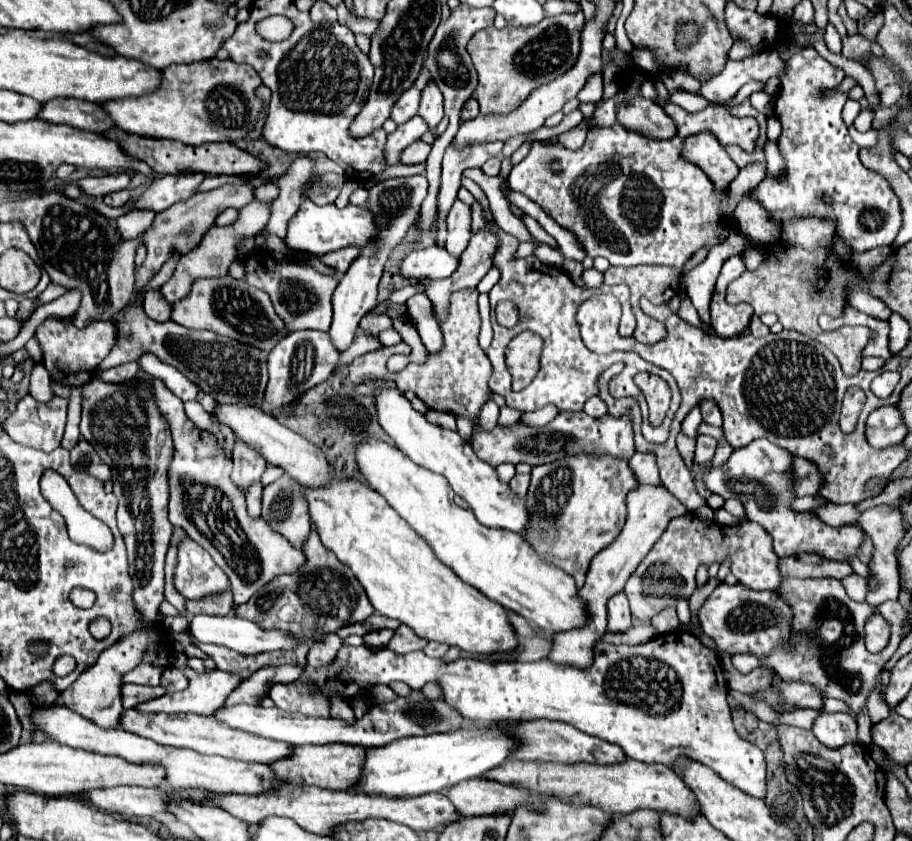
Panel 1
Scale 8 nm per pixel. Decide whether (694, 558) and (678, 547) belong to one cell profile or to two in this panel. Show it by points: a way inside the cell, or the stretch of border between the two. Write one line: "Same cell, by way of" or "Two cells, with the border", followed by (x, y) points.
Same cell, by way of (688, 547)

